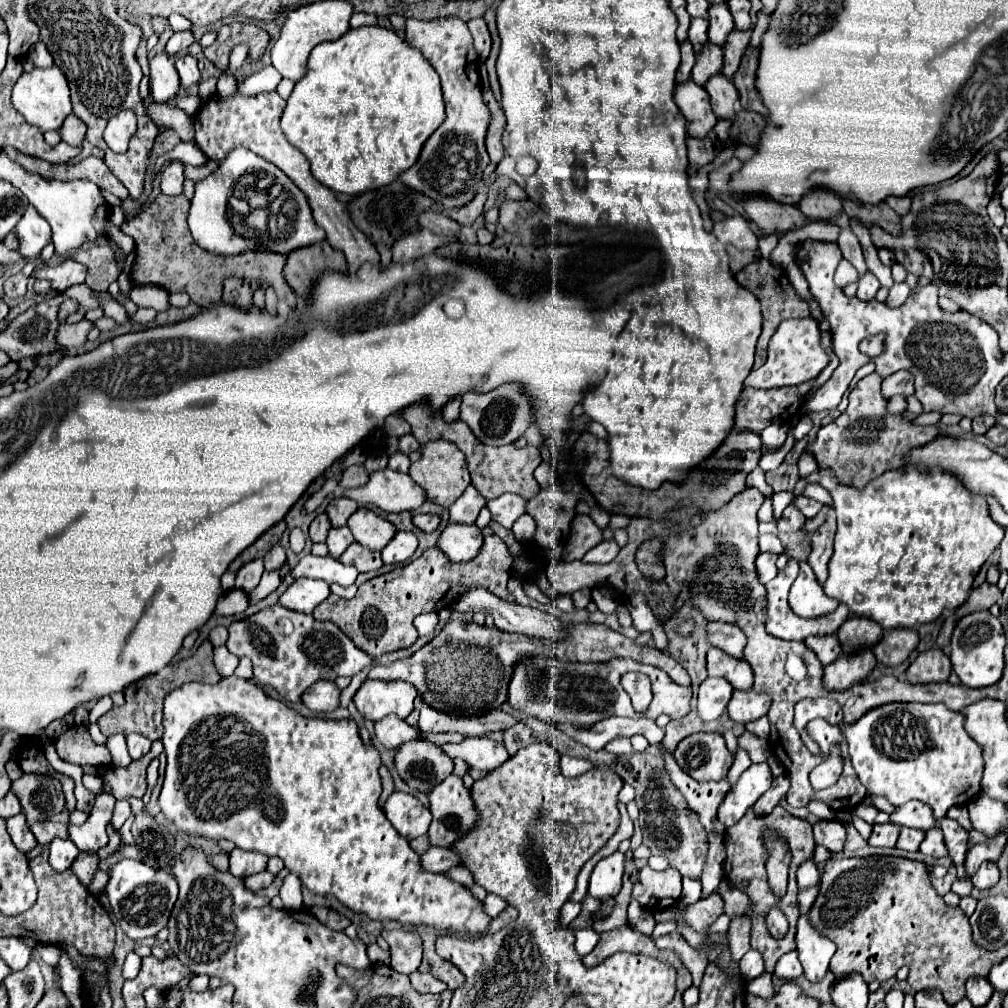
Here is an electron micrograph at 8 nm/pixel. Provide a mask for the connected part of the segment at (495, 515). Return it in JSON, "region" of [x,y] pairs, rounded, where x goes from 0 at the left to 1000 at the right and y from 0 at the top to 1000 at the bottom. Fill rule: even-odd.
{"region":[[[503,488],[503,490],[497,490],[491,496],[485,496],[483,504],[487,506],[487,514],[491,518],[495,518],[499,524],[505,526],[507,520],[511,520],[511,516],[521,510],[523,496],[519,492],[515,492],[515,490]]]}

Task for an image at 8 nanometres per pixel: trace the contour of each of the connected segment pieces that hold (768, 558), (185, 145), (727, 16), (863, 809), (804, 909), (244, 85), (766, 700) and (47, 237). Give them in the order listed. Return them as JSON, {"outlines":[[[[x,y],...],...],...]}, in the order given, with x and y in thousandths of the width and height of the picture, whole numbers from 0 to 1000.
{"outlines":[[[[757,548],[751,552],[751,567],[753,567],[753,573],[757,579],[761,579],[765,573],[769,573],[771,569],[771,563],[769,563],[769,558],[771,558],[773,550],[765,550],[765,548]]],[[[180,141],[172,149],[156,157],[152,176],[158,172],[165,161],[175,158],[190,165],[199,165],[206,159],[203,153],[191,141]]],[[[721,4],[705,6],[703,8],[703,42],[713,44],[717,48],[717,44],[721,42],[721,36],[725,34],[725,28],[729,28],[729,22]]],[[[852,798],[849,800],[846,805],[846,810],[852,810],[856,812],[860,816],[866,818],[869,810],[871,809],[872,805],[866,800],[858,800],[857,798]]],[[[811,879],[809,881],[803,881],[803,883],[795,883],[792,886],[793,903],[795,907],[800,907],[805,901],[805,897],[809,895],[809,889],[811,889]]],[[[263,65],[259,71],[251,73],[249,77],[243,77],[236,84],[235,89],[237,93],[241,95],[247,95],[247,93],[257,93],[257,91],[267,91],[267,89],[273,89],[275,83],[279,79],[279,73],[271,67],[271,65]]],[[[729,685],[727,692],[723,696],[723,712],[731,718],[743,718],[763,706],[765,692],[761,688],[751,688],[751,687],[737,687]]],[[[31,204],[25,208],[15,230],[19,236],[19,250],[27,258],[35,258],[39,250],[51,242],[51,226],[47,218],[43,218],[43,214],[39,214],[39,210],[35,210]]]]}

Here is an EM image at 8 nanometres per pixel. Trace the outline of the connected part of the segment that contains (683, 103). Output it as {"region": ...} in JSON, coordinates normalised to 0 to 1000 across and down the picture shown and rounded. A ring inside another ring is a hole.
{"region":[[[682,79],[670,87],[670,101],[682,117],[682,131],[689,137],[699,137],[711,123],[705,107],[705,97],[697,85]]]}

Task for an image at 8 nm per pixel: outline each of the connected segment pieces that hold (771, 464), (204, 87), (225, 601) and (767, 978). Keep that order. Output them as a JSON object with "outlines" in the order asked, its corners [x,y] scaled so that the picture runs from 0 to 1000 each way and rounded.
{"outlines":[[[[783,425],[783,429],[781,429],[781,438],[779,438],[779,442],[771,445],[772,447],[765,447],[757,450],[753,456],[752,462],[758,468],[770,466],[777,458],[783,446],[787,444],[787,440],[789,440],[789,435],[787,435],[787,425]]],[[[205,77],[205,79],[201,79],[201,81],[197,83],[197,95],[203,97],[203,99],[215,95],[215,77]]],[[[227,585],[217,593],[215,605],[213,609],[221,609],[221,611],[229,611],[229,609],[237,609],[247,601],[247,593],[241,585]]],[[[757,964],[755,968],[747,970],[741,974],[741,984],[747,986],[747,988],[753,988],[753,990],[765,990],[769,986],[767,982],[767,976],[765,976],[765,966],[763,964]]]]}

